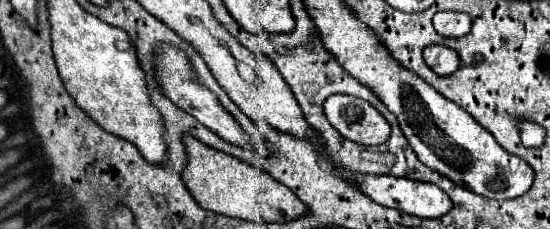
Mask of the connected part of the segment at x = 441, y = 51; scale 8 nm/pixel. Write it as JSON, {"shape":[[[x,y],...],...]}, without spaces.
{"shape":[[[428,45],[424,49],[424,61],[438,75],[450,75],[460,67],[460,57],[446,45]]]}

